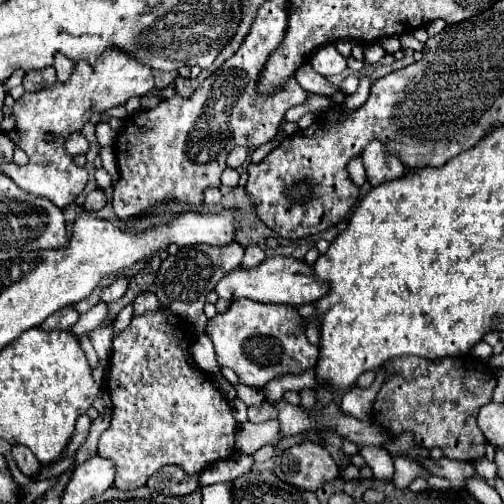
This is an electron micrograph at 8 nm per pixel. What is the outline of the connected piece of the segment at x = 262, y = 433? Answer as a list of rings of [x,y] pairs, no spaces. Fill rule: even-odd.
[[[270,419],[270,421],[260,423],[260,425],[244,423],[244,425],[240,425],[240,431],[236,433],[236,447],[240,447],[240,453],[252,455],[254,451],[258,451],[264,445],[278,447],[278,443],[282,439],[284,437],[280,433],[280,421],[278,419]]]

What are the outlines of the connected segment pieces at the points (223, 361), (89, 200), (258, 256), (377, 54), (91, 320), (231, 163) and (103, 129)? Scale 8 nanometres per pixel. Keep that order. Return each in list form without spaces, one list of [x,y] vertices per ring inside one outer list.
[[[236,299],[226,313],[218,313],[206,323],[206,335],[214,343],[218,363],[222,367],[230,367],[244,385],[260,389],[278,375],[298,375],[316,365],[318,347],[308,343],[300,321],[302,317],[290,305]]]
[[[100,189],[88,193],[88,197],[86,197],[86,201],[84,201],[84,209],[86,209],[88,213],[100,211],[104,205],[106,205],[106,195],[104,195],[104,191],[100,191]]]
[[[250,245],[250,247],[246,247],[246,255],[244,255],[240,267],[244,267],[244,269],[248,269],[248,267],[256,267],[256,265],[262,263],[264,259],[266,259],[264,251],[262,251],[260,247],[256,247],[256,245]]]
[[[370,43],[370,45],[364,45],[364,63],[378,63],[380,59],[384,57],[384,49],[380,47],[380,43]]]
[[[98,303],[96,307],[92,307],[88,313],[82,315],[82,319],[76,323],[76,327],[72,327],[70,331],[76,335],[76,337],[82,337],[90,331],[94,331],[96,327],[100,327],[106,319],[110,317],[110,309],[108,309],[108,303]]]
[[[234,147],[228,155],[228,167],[232,169],[240,167],[246,161],[246,157],[248,157],[248,147]]]
[[[98,123],[96,125],[96,137],[98,137],[98,143],[102,147],[110,147],[114,143],[116,133],[114,133],[114,129],[108,123]]]

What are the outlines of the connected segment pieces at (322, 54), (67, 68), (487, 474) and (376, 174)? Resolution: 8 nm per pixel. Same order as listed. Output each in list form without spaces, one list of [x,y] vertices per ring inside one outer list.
[[[330,43],[330,45],[324,45],[324,47],[318,47],[316,51],[312,51],[310,55],[310,65],[314,67],[316,73],[324,75],[324,77],[330,77],[330,75],[340,75],[344,69],[346,69],[346,57],[342,57],[336,47]]]
[[[56,53],[54,55],[54,69],[58,73],[58,81],[68,81],[68,77],[72,73],[72,61],[66,55]]]
[[[484,457],[484,459],[476,459],[476,461],[472,461],[472,463],[474,463],[476,473],[478,473],[480,477],[484,477],[484,479],[496,479],[496,477],[498,477],[496,465],[490,463],[490,461],[486,461],[486,457]]]
[[[374,139],[372,143],[368,143],[364,147],[362,161],[364,161],[366,175],[368,175],[368,181],[372,183],[372,187],[392,181],[392,179],[398,179],[404,173],[402,161],[396,155],[392,155],[386,149],[386,145],[378,139]]]

